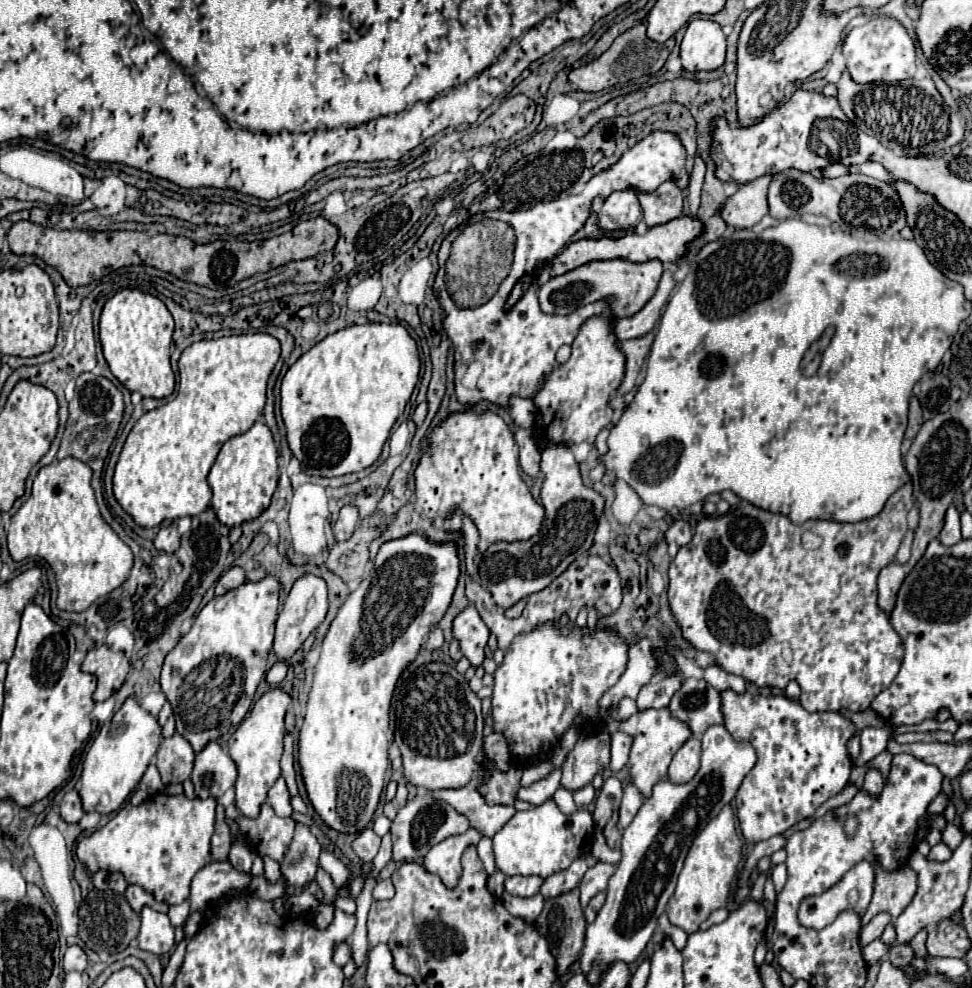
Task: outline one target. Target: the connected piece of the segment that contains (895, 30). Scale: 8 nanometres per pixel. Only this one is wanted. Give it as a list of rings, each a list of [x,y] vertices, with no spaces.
[[[886,16],[872,18],[866,24],[852,28],[844,42],[844,58],[852,80],[858,84],[900,82],[912,78],[916,72],[916,46],[910,34],[898,20]]]

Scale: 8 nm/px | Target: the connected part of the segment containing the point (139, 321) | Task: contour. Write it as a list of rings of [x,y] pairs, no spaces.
[[[120,290],[112,296],[100,316],[100,344],[112,374],[130,392],[164,398],[174,392],[174,372],[170,368],[174,318],[164,302],[142,290]]]

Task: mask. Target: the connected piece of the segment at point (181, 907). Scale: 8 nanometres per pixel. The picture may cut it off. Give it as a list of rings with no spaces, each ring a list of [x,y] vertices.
[[[184,900],[182,904],[170,906],[170,912],[168,912],[168,916],[170,916],[170,920],[172,920],[172,926],[174,926],[174,928],[176,928],[176,926],[182,926],[182,924],[186,922],[188,914],[190,914],[190,910],[188,910],[188,900]]]

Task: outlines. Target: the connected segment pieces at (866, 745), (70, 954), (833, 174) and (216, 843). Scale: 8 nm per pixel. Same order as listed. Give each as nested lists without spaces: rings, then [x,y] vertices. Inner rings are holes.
[[[884,726],[884,728],[864,728],[860,732],[862,750],[860,750],[860,756],[856,758],[854,764],[862,766],[868,760],[872,760],[874,756],[878,756],[886,748],[890,738],[892,738],[892,728],[890,726]]]
[[[68,946],[68,950],[64,952],[64,958],[62,958],[62,964],[64,964],[66,972],[72,972],[72,970],[84,972],[88,966],[88,960],[80,946]]]
[[[832,162],[830,166],[826,166],[824,170],[822,170],[822,176],[824,178],[838,178],[838,176],[844,176],[848,172],[848,166],[844,166],[844,164],[840,164],[840,162]]]
[[[218,804],[216,808],[216,830],[212,836],[212,862],[222,862],[228,860],[228,852],[232,846],[232,834],[230,834],[230,826],[226,824],[226,816],[224,816],[224,806]]]

